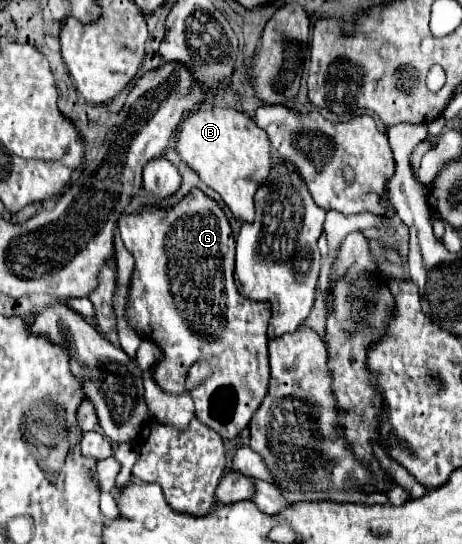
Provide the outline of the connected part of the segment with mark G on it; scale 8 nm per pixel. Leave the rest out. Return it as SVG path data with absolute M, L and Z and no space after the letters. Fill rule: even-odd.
M194 189L176 207L164 209L142 209L134 215L122 215L118 221L120 237L124 247L134 255L134 273L130 283L130 305L128 319L132 327L144 333L162 349L162 361L154 367L154 377L158 385L170 393L184 391L184 373L196 361L210 357L220 359L216 371L206 377L198 387L192 389L192 399L196 407L196 417L214 429L220 437L232 439L242 429L248 427L252 415L260 407L268 393L270 365L266 351L266 327L270 319L268 303L254 303L242 297L234 283L234 235L230 223L220 209L220 205L208 199L200 189Z

